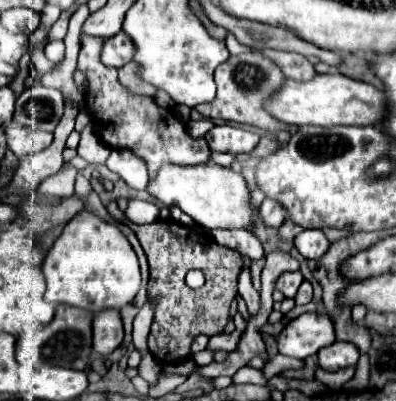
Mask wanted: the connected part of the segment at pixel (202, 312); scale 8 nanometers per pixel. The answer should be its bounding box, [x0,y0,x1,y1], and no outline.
[107,201,241,363]

